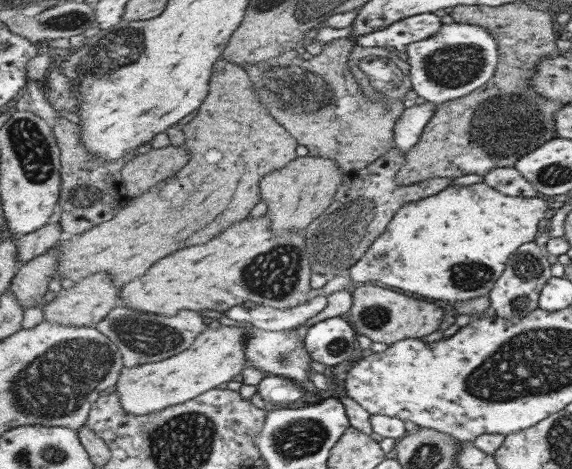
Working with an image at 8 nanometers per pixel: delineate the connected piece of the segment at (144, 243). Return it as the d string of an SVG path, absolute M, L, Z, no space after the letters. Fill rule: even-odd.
M219 62L219 66L215 66L215 78L211 78L211 94L203 100L203 104L197 110L197 116L194 116L183 128L186 150L189 150L193 160L158 188L151 189L142 197L130 200L115 215L115 218L81 234L64 237L59 242L61 257L54 278L69 278L75 283L83 282L91 274L107 272L115 286L122 289L129 282L143 277L156 262L163 258L170 257L183 248L205 244L211 238L218 237L229 226L245 220L251 214L251 210L261 202L261 192L259 192L261 178L299 158L299 142L286 127L283 128L282 123L275 120L274 115L265 108L265 105L259 102L257 93L253 90L255 86L247 70L239 70L239 66L233 66L229 62Z

